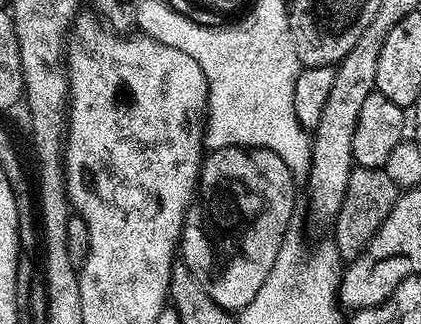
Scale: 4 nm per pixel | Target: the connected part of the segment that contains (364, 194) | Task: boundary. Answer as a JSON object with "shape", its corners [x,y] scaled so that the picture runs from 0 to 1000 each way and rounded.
{"shape":[[[836,512],[829,571],[819,571],[819,620],[810,620],[810,645],[791,679],[791,759],[808,802],[831,806],[869,778],[869,762],[886,744],[888,722],[905,707],[907,685],[922,670],[950,599],[950,580],[941,577],[912,519]]]}

